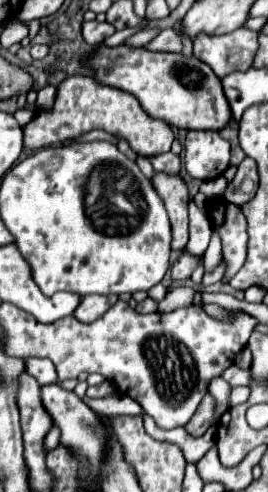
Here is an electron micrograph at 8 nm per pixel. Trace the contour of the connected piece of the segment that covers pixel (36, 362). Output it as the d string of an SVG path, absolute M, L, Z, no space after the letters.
M25 358L25 370L31 374L41 386L45 384L55 384L57 382L57 372L55 366L47 358Z

